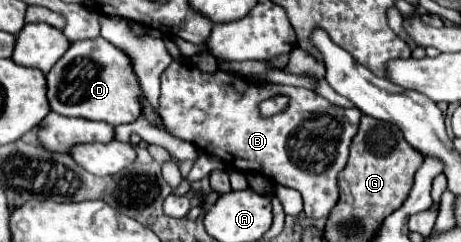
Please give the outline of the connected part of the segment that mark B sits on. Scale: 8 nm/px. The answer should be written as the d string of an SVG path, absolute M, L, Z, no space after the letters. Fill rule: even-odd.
M172 61L170 67L160 77L160 117L166 125L166 131L170 131L174 137L180 137L184 141L194 143L202 151L220 157L228 167L236 167L238 171L258 171L268 179L274 179L274 183L292 187L300 191L304 199L304 213L312 219L328 217L334 205L338 203L338 187L336 187L336 173L340 173L346 167L348 161L348 145L352 137L356 135L358 123L360 123L360 111L354 109L342 109L332 103L328 103L324 97L316 95L310 89L302 87L288 87L288 85L254 85L248 79L242 79L238 75L216 71L216 73L202 73L192 63L178 63ZM270 93L286 93L290 97L290 103L286 111L264 117L260 115L260 103L270 97Z

